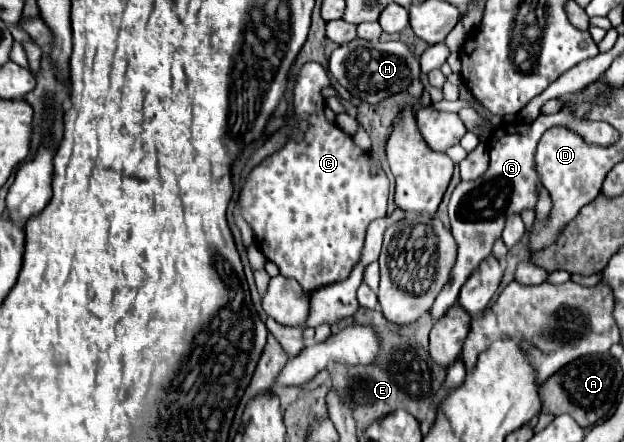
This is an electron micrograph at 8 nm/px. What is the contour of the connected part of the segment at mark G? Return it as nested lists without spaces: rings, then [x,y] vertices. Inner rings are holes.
[[[567,106],[567,108],[563,108],[563,110],[559,110],[557,114],[541,114],[533,124],[525,124],[525,122],[505,122],[505,124],[501,124],[499,128],[495,128],[495,132],[493,132],[493,136],[491,136],[491,140],[489,140],[489,156],[491,156],[491,164],[489,164],[489,170],[481,176],[481,178],[477,178],[477,180],[471,180],[471,182],[461,182],[455,190],[453,190],[453,196],[451,196],[451,202],[449,202],[449,218],[451,218],[451,232],[455,234],[455,240],[457,240],[457,244],[459,244],[459,256],[457,256],[457,264],[455,264],[455,270],[453,270],[453,274],[451,274],[451,282],[441,290],[441,294],[439,294],[439,298],[435,300],[435,304],[433,304],[433,308],[431,308],[431,316],[433,316],[433,322],[437,322],[437,320],[441,320],[445,314],[447,314],[447,310],[451,308],[451,306],[455,306],[455,300],[457,300],[457,296],[459,296],[459,290],[461,290],[461,286],[465,284],[465,280],[469,278],[469,274],[491,254],[491,248],[493,248],[493,244],[495,244],[495,240],[497,238],[501,238],[501,232],[503,232],[503,228],[505,228],[505,218],[507,216],[513,216],[513,214],[521,214],[523,210],[533,210],[535,208],[535,204],[537,204],[537,170],[535,170],[535,150],[537,150],[537,142],[539,142],[539,138],[541,138],[541,134],[545,132],[545,130],[549,130],[551,126],[557,126],[557,124],[561,124],[561,126],[567,126],[567,128],[573,128],[573,130],[577,130],[577,134],[579,134],[579,130],[581,130],[581,124],[587,124],[589,120],[587,118],[577,118],[575,116],[575,112]]]

